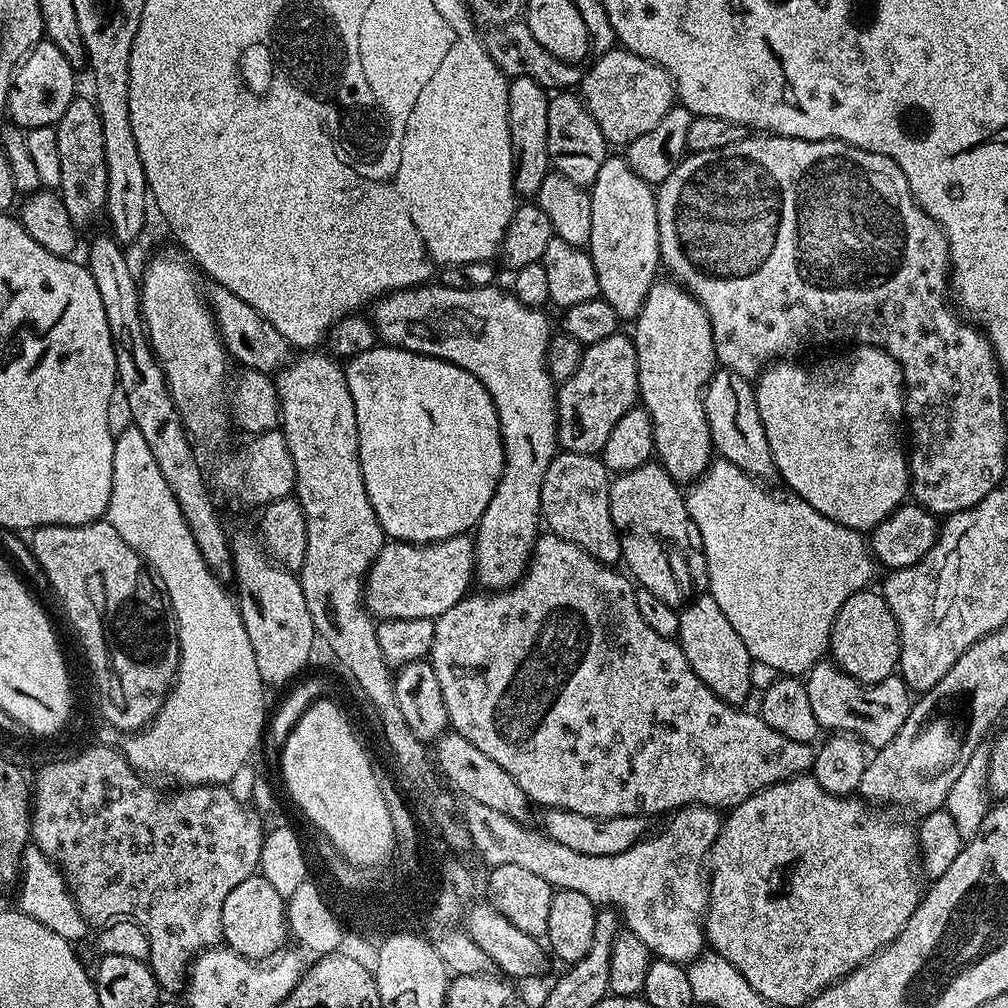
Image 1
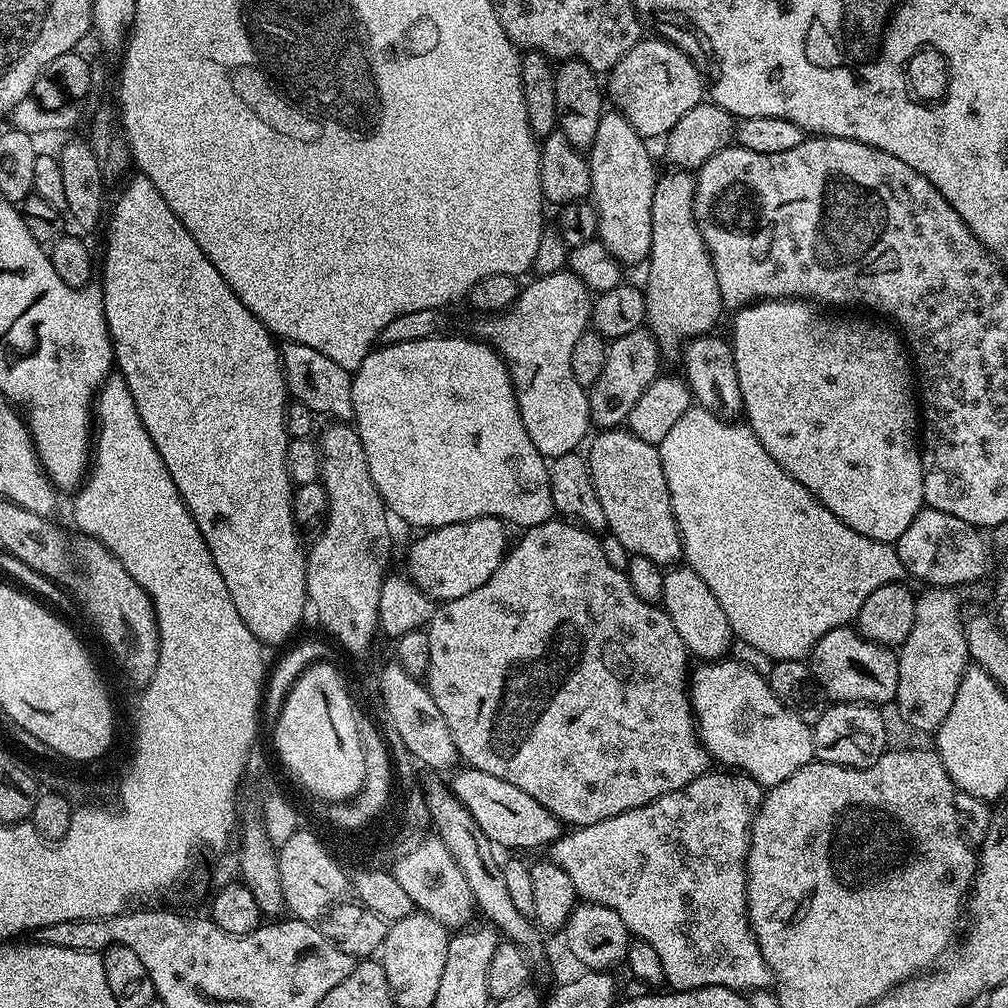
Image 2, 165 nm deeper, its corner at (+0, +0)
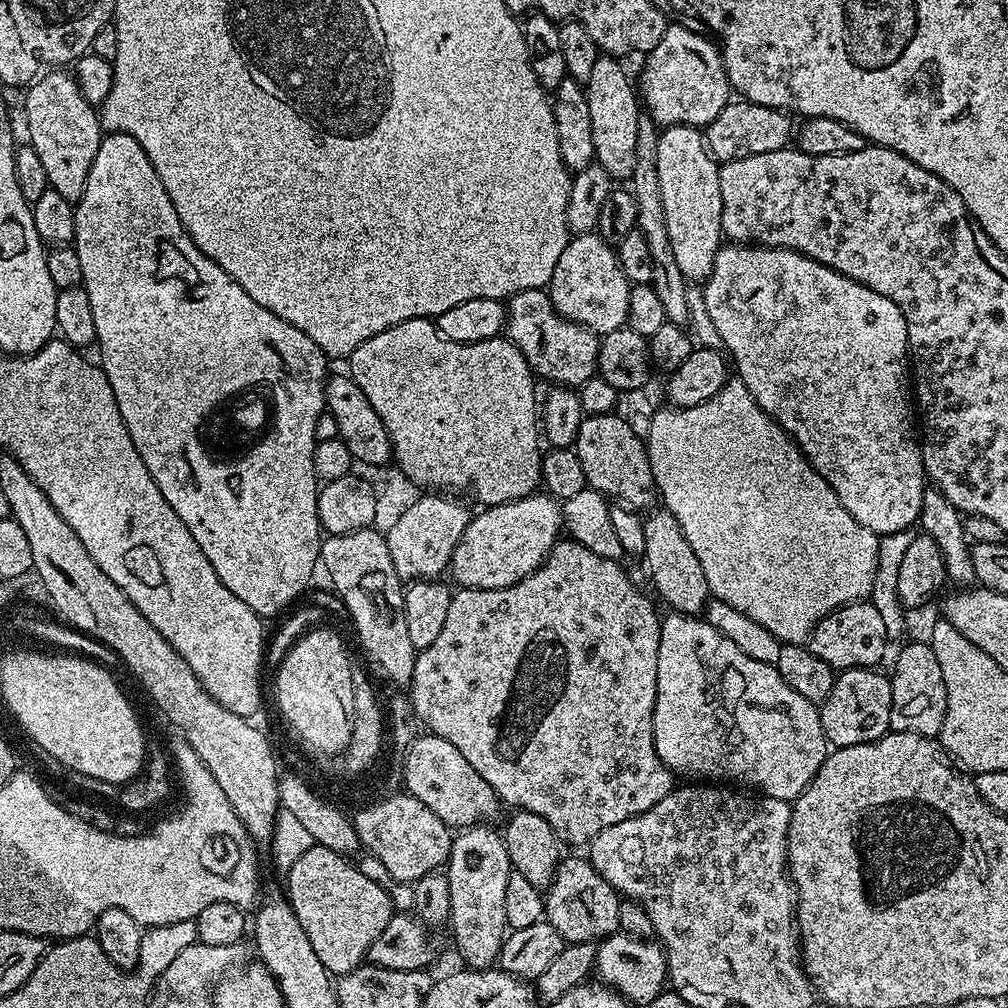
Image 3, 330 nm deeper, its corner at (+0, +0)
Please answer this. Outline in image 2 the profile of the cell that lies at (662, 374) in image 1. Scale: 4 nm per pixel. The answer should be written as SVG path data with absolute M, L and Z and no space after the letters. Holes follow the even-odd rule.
M672 168L656 177L654 202L650 206L650 250L648 268L647 327L665 353L681 347L694 336L711 333L720 320L720 287L712 256L696 225L692 203L696 178L691 171Z

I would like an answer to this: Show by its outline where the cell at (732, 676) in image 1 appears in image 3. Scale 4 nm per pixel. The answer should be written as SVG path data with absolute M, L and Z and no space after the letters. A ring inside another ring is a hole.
M663 506L657 508L657 512L649 511L649 516L643 517L646 550L642 563L652 571L652 584L656 587L657 594L669 604L667 607L671 611L682 612L686 616L703 613L710 599L706 573L702 571L690 542L686 542L686 534L682 534L678 518L674 518L674 514L670 514Z

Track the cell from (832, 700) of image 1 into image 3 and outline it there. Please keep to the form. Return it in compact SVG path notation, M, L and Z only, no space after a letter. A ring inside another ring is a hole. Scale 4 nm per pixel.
M870 602L847 604L826 618L822 618L816 623L806 641L806 647L814 654L818 654L818 658L822 658L822 662L829 664L833 670L876 668L888 645L890 639L887 636L885 623Z

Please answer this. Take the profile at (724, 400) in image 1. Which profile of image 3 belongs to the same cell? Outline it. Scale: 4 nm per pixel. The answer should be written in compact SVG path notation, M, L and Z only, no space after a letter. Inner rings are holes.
M647 114L638 118L638 146L634 150L634 170L630 177L630 191L638 202L638 218L636 227L646 238L646 246L650 246L650 262L654 262L654 274L651 286L662 298L664 315L671 323L687 325L688 320L688 288L682 270L678 270L678 261L674 258L674 249L670 246L670 234L666 234L666 213L662 211L662 186L658 186L658 126Z

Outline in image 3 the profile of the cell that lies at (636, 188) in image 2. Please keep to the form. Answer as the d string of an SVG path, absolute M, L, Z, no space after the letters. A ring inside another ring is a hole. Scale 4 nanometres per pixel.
M601 55L598 62L594 62L594 70L590 70L590 78L586 81L588 105L590 106L590 130L594 130L595 163L601 164L613 178L631 177L634 170L634 150L638 146L638 118L642 114L642 104L638 99L634 80L628 77L628 72L623 68L619 59Z

